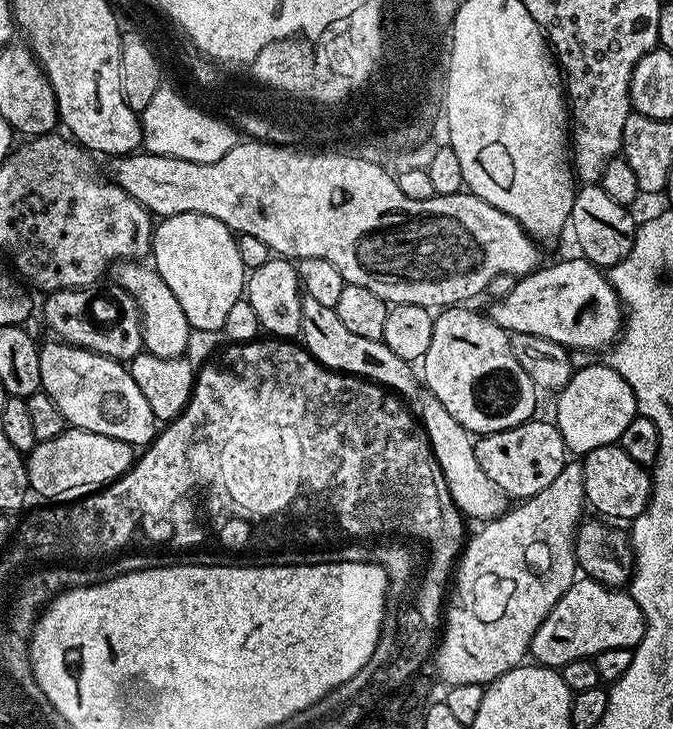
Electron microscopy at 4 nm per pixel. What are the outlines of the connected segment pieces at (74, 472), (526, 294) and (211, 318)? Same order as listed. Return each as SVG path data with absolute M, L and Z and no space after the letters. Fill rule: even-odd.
M69 427L62 434L58 434L58 438L39 441L27 453L28 486L33 493L45 496L48 499L45 501L56 502L76 494L71 492L76 492L79 488L91 489L93 486L111 484L113 480L123 476L133 463L133 445L118 438L106 438L106 434L94 434L81 428Z
M580 254L574 255L573 260L560 260L549 268L537 267L535 272L517 279L514 290L506 294L506 298L492 300L490 315L492 320L511 334L538 334L538 338L550 338L550 342L558 342L566 349L579 350L591 354L601 348L607 349L616 343L622 331L622 305L620 296L614 286L608 281L607 275L600 268L584 259Z
M174 214L163 217L152 234L151 259L156 273L178 298L189 329L219 333L226 314L246 292L246 269L238 255L237 237L218 218L206 214Z

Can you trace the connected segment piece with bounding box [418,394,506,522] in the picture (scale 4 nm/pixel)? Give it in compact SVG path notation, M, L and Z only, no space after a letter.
M430 394L422 396L419 397L421 400L418 416L428 434L432 453L438 462L440 473L444 476L450 498L454 498L458 510L469 521L487 522L501 516L506 510L504 491L498 486L494 486L494 482L490 482L486 470L482 470L482 466L478 466L473 433L466 431L454 418L450 418L450 410L446 410L446 406L442 406L442 402L438 402L438 398L434 398Z

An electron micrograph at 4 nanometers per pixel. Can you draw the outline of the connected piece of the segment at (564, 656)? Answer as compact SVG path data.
M578 578L558 598L554 610L546 614L532 639L530 656L535 663L559 670L574 658L594 658L602 650L635 649L644 633L644 615L638 602L627 591L607 588L596 580Z

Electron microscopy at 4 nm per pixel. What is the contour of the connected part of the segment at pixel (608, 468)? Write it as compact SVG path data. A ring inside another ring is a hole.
M619 443L598 446L598 450L583 453L582 480L587 507L591 511L593 508L594 511L601 512L596 514L612 522L635 520L644 513L648 501L652 498L651 471L634 462L634 458L630 458L630 454L626 454L626 450L622 450Z

